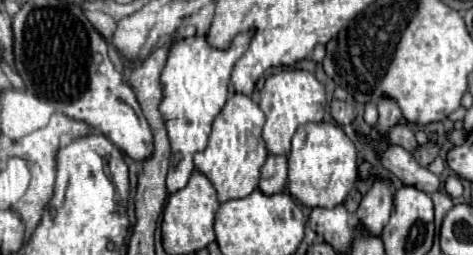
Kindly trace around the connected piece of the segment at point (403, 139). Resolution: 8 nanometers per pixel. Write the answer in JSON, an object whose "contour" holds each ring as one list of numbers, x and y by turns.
{"contour":[[395,125,395,127,391,129,391,139,389,139,389,141,391,141,393,145,399,145,399,147,407,149,409,153,415,153,417,147,419,147,419,143,415,141,413,131,411,131,407,125]]}

